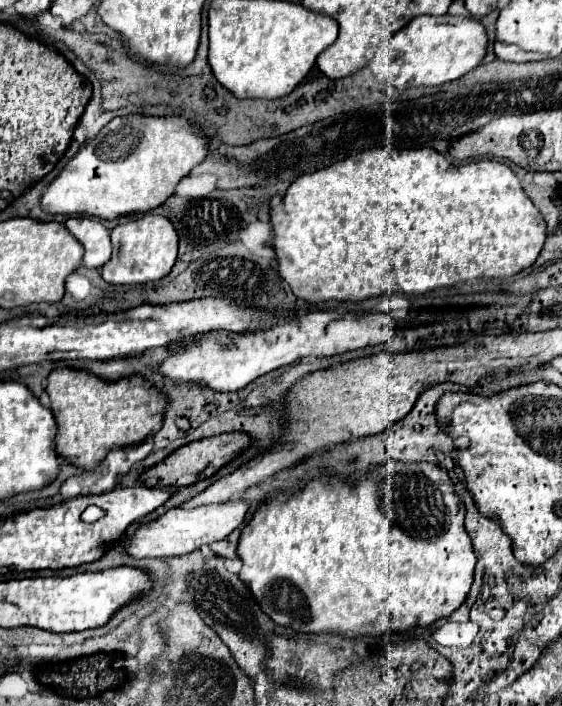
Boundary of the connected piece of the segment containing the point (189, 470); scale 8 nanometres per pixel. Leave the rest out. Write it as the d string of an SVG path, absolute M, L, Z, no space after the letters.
M225 433L225 435L215 435L209 439L193 441L193 443L179 447L177 451L173 451L169 457L159 461L157 465L145 469L139 479L145 487L187 487L205 477L215 475L225 463L229 463L235 455L239 455L241 449L245 449L249 443L251 439L245 433Z

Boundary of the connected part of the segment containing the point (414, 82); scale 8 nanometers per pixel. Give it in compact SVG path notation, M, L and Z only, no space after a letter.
M449 13L443 17L421 15L379 47L377 55L369 61L369 69L383 83L393 87L439 87L481 65L487 43L487 31L475 19Z

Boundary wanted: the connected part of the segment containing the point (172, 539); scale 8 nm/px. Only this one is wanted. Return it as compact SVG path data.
M225 501L225 503L217 503L217 505L195 507L191 511L169 509L165 515L157 517L155 521L149 521L149 527L141 527L133 533L131 539L127 539L127 543L125 543L125 553L135 559L175 557L175 555L191 553L205 543L225 539L235 527L239 527L243 523L247 509L249 509L247 501Z

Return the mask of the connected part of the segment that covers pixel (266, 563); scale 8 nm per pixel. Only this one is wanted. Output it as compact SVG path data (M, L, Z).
M387 461L361 473L351 483L335 475L323 477L327 475L297 481L295 489L275 491L261 501L253 519L241 531L237 555L243 567L239 577L251 589L263 613L295 631L359 637L431 625L451 615L467 599L477 557L463 525L465 507L457 501L443 467L423 461Z

